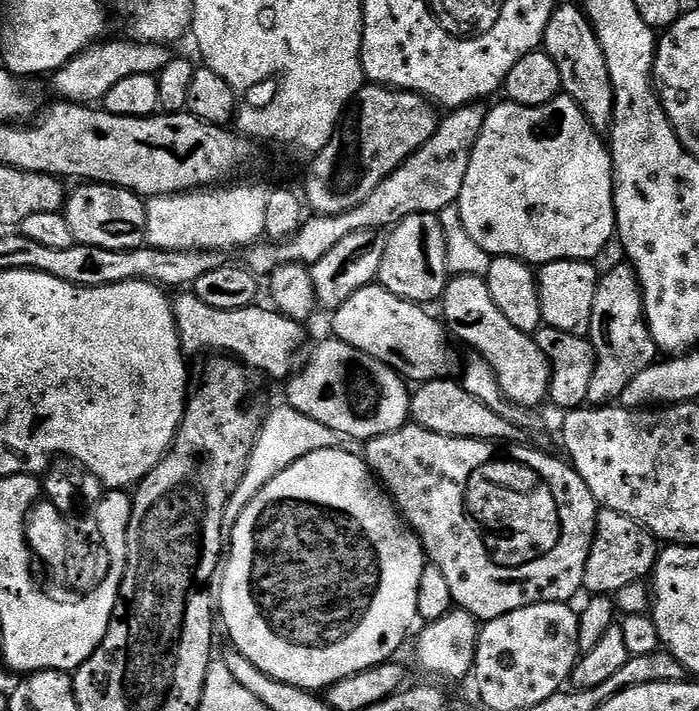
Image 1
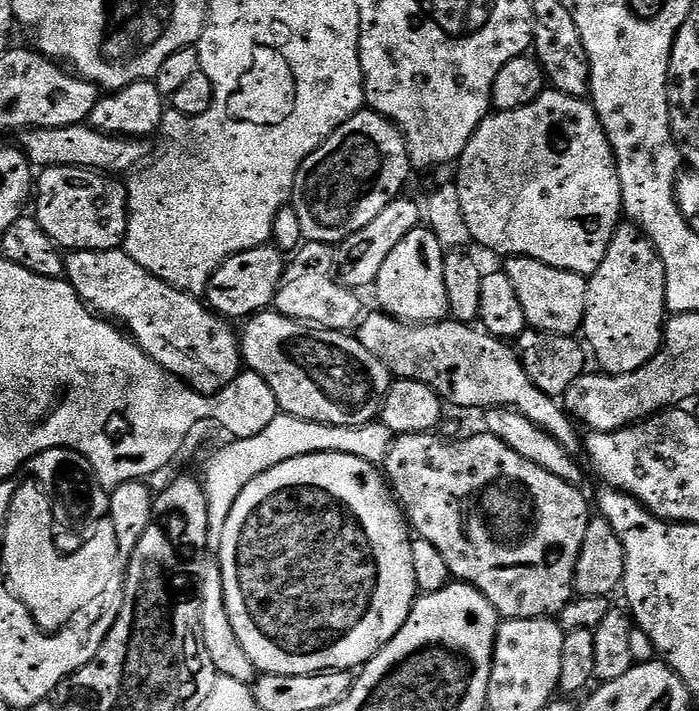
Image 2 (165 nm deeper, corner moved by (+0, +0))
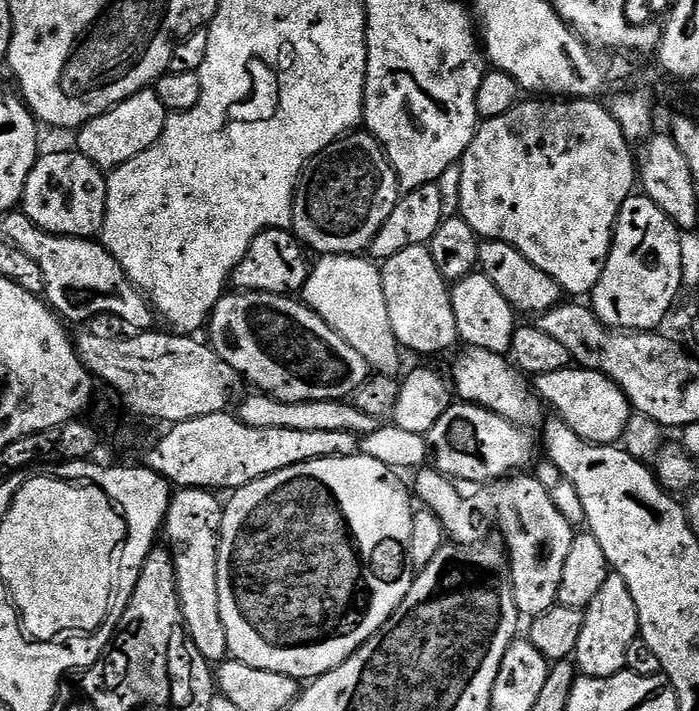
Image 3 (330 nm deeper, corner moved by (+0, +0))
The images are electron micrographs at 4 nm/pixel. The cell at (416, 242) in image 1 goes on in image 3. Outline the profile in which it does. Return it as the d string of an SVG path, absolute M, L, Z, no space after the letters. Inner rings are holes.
M410 246L410 250L383 261L382 290L386 294L386 310L390 310L390 326L401 349L436 356L458 344L450 284L434 263L431 247Z

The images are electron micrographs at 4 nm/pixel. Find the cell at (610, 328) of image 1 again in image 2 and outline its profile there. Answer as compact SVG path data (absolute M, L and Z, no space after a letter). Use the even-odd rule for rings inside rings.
M621 222L616 226L606 258L602 258L602 266L588 277L582 336L591 355L593 352L600 363L599 371L616 376L646 366L660 352L665 323L666 270L662 258L642 229L631 222Z

